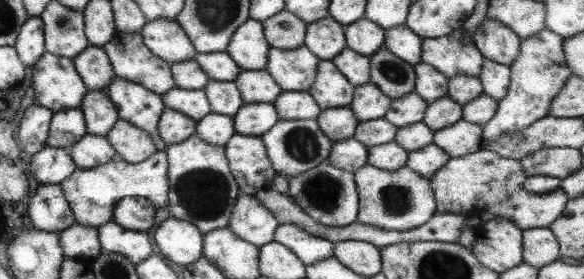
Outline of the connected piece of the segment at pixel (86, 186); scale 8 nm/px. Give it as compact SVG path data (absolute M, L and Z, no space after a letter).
M156 151L145 161L124 162L121 158L112 158L103 165L90 169L76 169L59 188L72 211L75 222L82 226L97 227L106 224L112 218L115 204L121 198L142 197L153 207L165 207L169 185L167 182L167 156L165 151Z

